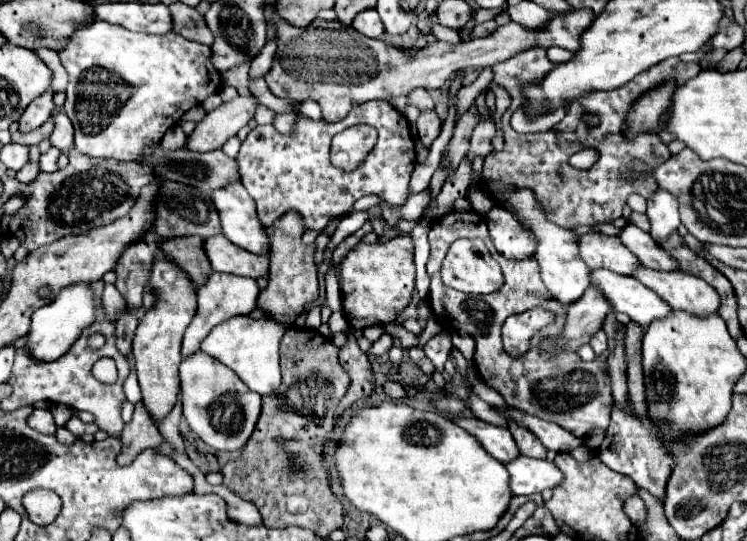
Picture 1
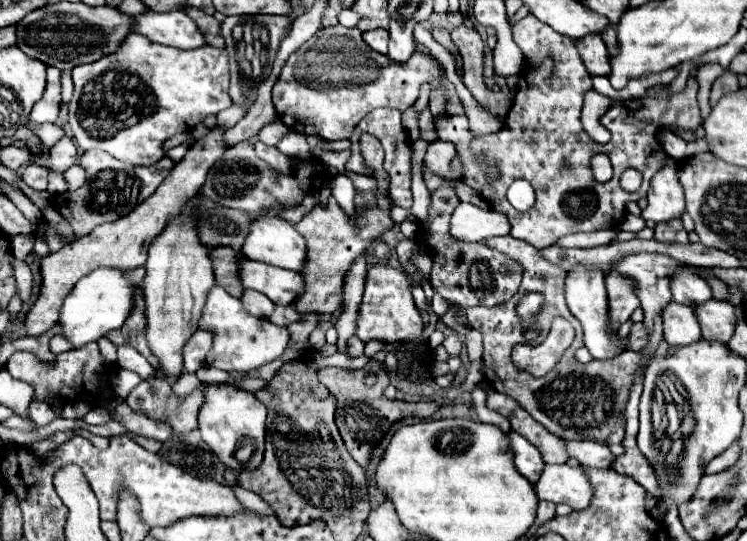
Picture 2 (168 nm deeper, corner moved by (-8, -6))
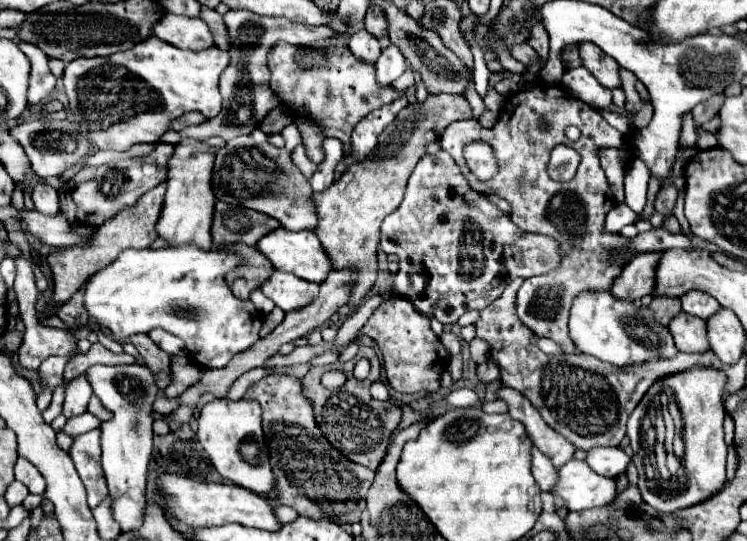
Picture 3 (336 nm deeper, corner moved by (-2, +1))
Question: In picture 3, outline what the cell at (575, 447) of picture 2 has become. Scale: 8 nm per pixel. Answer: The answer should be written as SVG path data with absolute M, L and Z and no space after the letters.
M594 448L586 458L588 466L606 478L618 478L618 474L628 474L630 458L620 448Z

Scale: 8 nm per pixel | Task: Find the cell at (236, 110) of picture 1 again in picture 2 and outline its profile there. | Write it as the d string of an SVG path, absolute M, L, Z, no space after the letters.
M220 127L210 129L202 139L198 139L196 143L192 143L188 147L186 157L174 165L172 173L162 181L160 189L156 189L156 193L152 193L152 197L148 197L148 201L140 203L132 213L120 217L118 221L112 221L108 225L98 225L92 233L88 233L88 237L80 237L78 241L66 243L60 251L42 257L42 261L40 261L40 273L42 273L40 293L38 293L36 303L32 305L32 309L26 313L26 317L22 321L26 335L38 337L38 335L50 331L58 323L58 309L60 309L64 297L72 291L72 287L76 285L76 281L80 277L84 277L100 267L114 267L120 271L142 267L146 263L148 247L150 247L152 239L158 237L166 229L168 221L176 215L176 211L180 211L182 205L200 191L200 187L206 181L208 169L218 159L222 159L226 151L228 151L228 145L224 143L224 129L220 129Z

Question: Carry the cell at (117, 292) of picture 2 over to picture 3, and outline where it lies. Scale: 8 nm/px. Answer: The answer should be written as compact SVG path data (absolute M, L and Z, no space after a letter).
M164 246L164 248L144 248L144 250L124 250L114 264L92 274L86 282L84 306L90 316L94 316L104 328L108 328L116 342L132 334L150 332L152 328L164 328L166 332L184 340L188 352L202 368L222 368L238 352L248 350L260 336L262 314L252 302L236 298L226 284L226 274L238 266L242 258L236 254L226 254L218 248L202 250L198 246Z

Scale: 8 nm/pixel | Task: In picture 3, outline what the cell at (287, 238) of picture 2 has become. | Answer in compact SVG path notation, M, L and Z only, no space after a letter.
M278 228L272 234L262 236L260 242L256 244L256 248L262 254L266 254L266 258L272 260L274 268L286 270L286 272L290 272L290 274L294 274L302 280L314 282L314 284L322 284L334 268L332 260L328 258L326 250L322 248L322 244L320 244L320 240L316 238L314 232L288 232L284 228Z

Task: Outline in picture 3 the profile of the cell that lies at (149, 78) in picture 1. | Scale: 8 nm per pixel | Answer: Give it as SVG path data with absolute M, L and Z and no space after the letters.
M156 36L138 42L134 48L126 52L116 52L106 58L78 58L66 64L62 74L64 90L70 100L68 116L76 124L80 124L82 132L90 138L90 142L96 148L126 152L134 144L156 142L168 130L168 124L186 112L198 110L204 114L204 118L214 118L222 108L218 80L228 64L230 64L228 52L216 46L206 48L202 52L192 52L170 46L168 42Z

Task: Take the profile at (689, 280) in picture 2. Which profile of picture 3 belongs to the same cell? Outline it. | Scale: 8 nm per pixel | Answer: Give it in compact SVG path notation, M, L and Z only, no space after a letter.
M690 292L690 294L682 296L682 308L684 308L686 314L694 314L694 316L698 316L702 320L708 320L722 306L712 296L708 296L706 292Z

